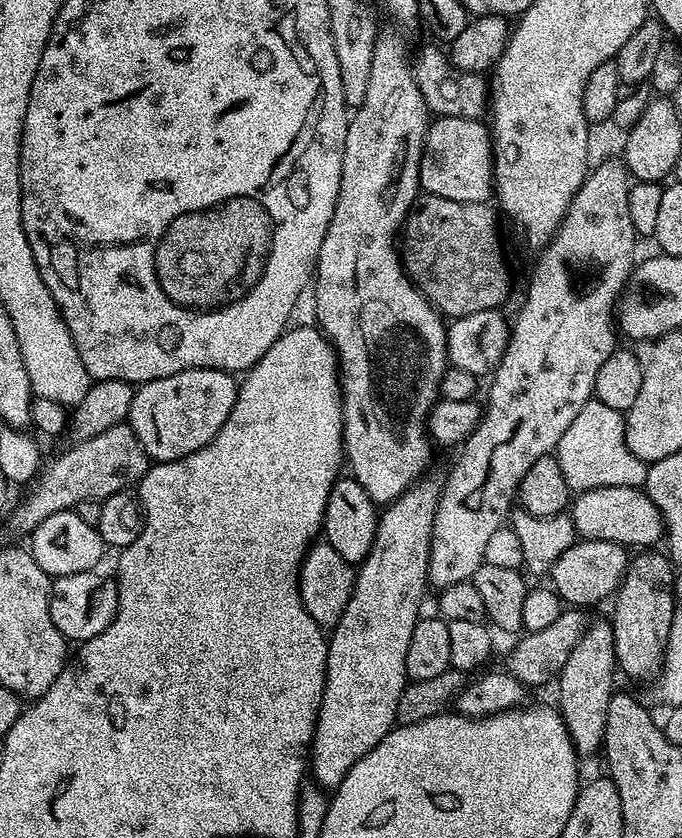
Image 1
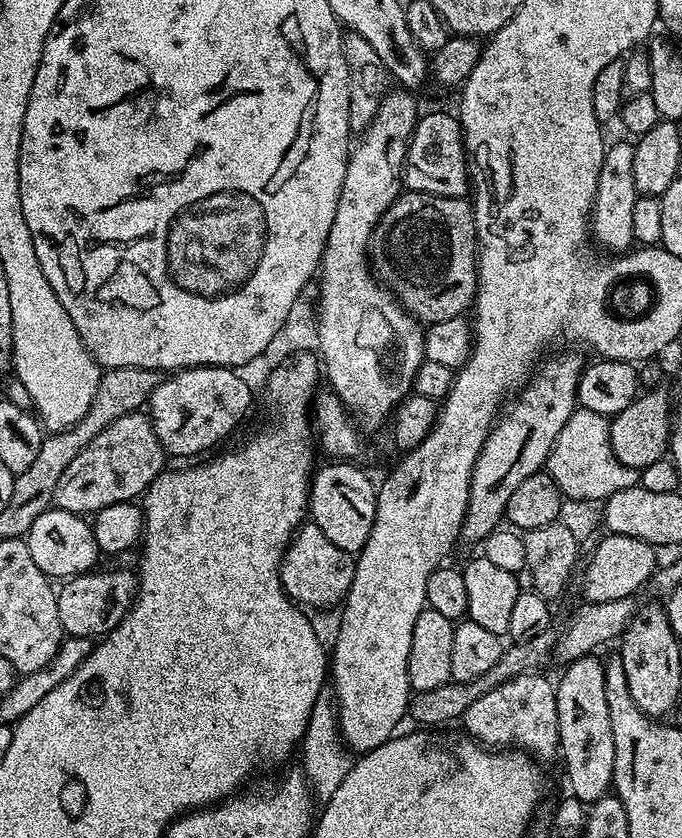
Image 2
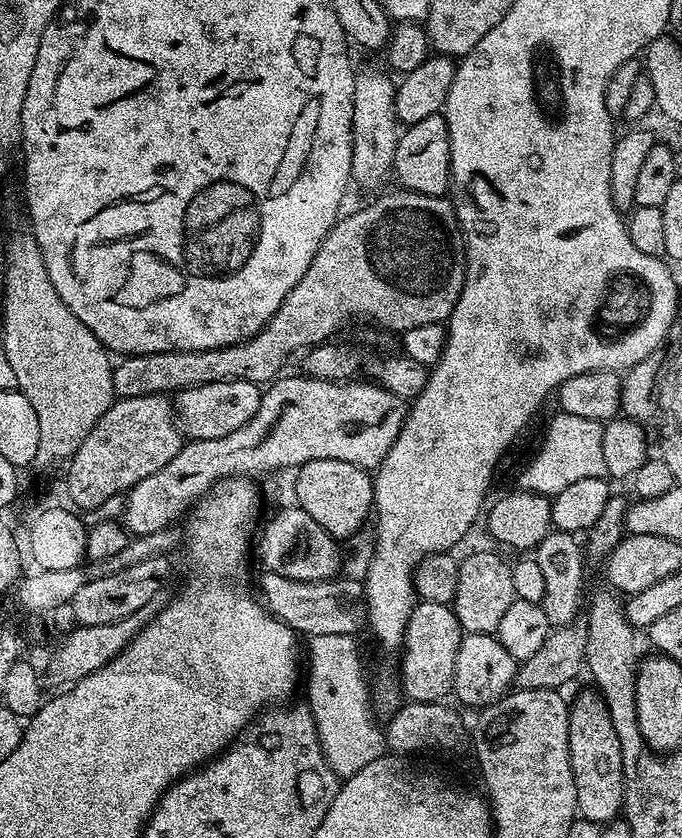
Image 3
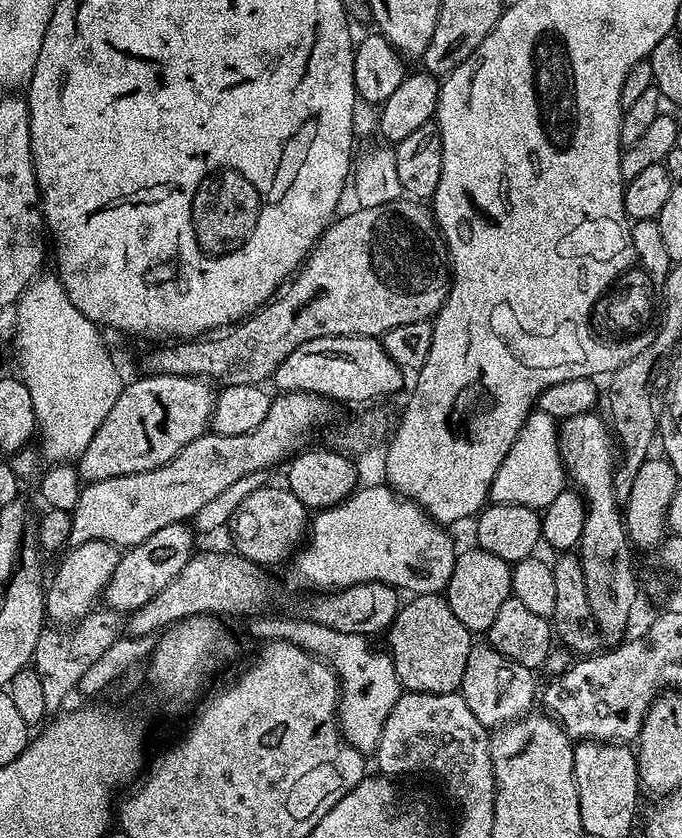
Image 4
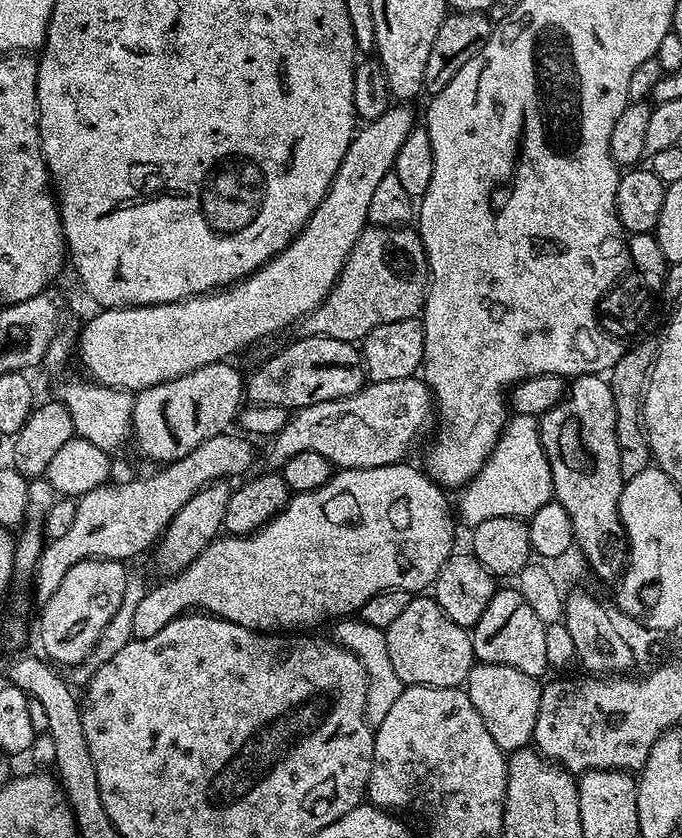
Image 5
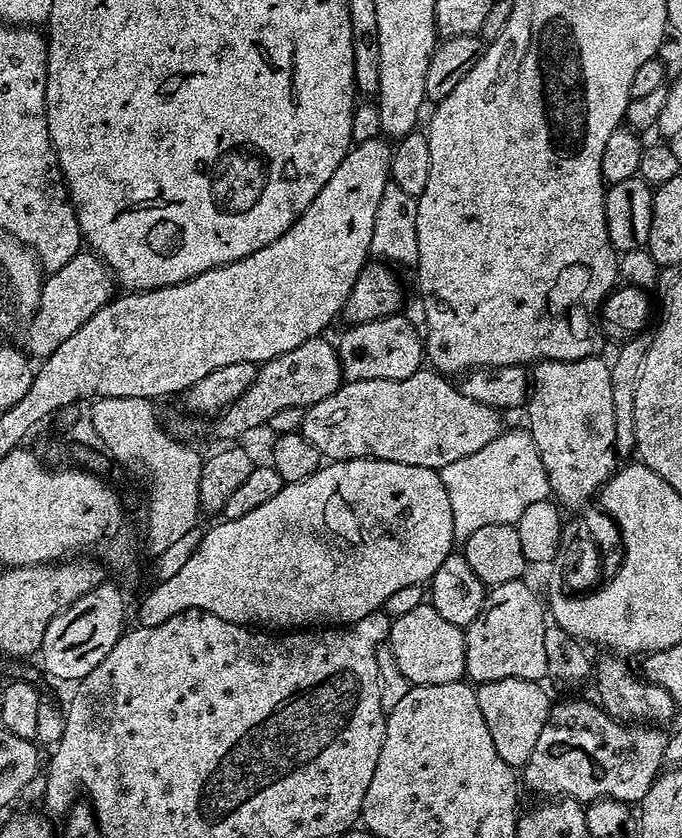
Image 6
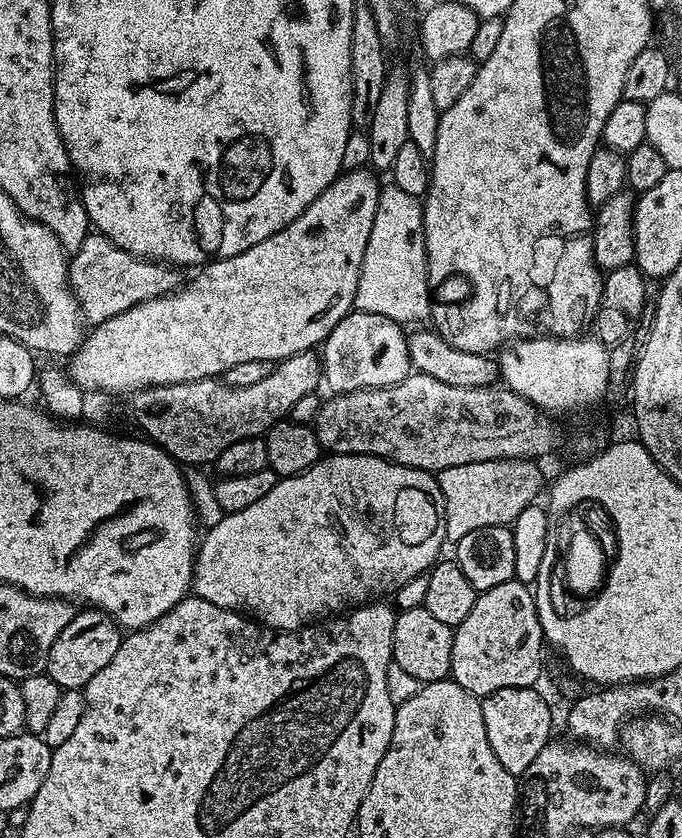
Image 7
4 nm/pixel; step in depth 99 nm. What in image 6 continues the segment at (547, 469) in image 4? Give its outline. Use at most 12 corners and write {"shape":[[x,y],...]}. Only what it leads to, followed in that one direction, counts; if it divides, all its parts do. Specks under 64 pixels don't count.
{"shape":[[527,427],[439,469],[454,541],[550,489]]}

